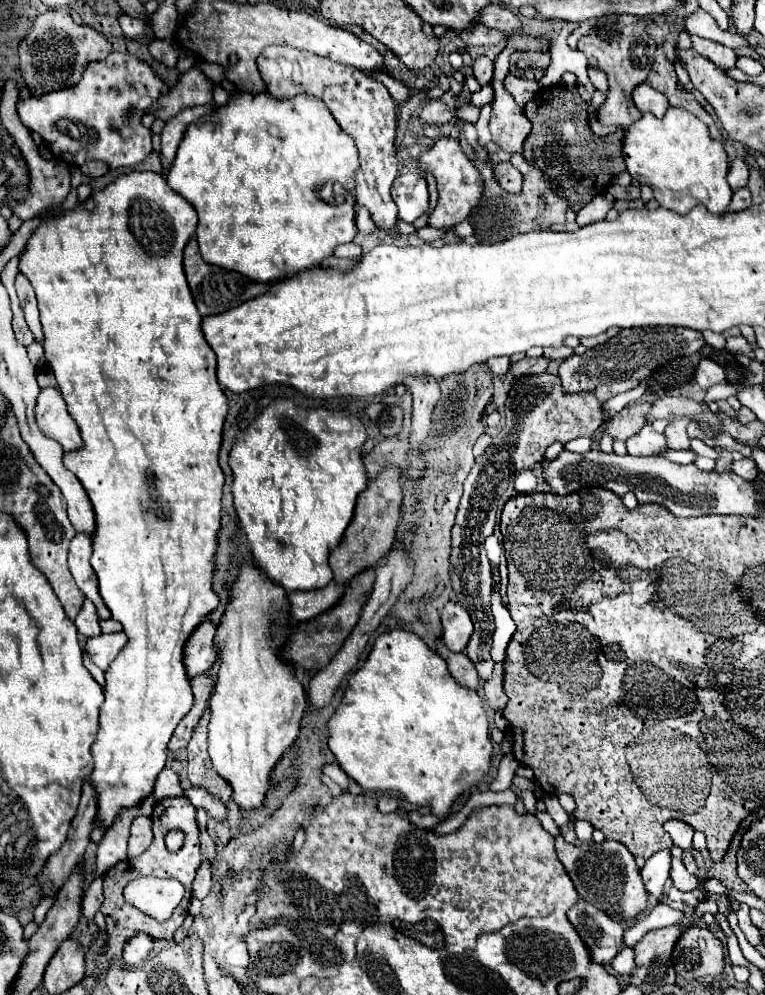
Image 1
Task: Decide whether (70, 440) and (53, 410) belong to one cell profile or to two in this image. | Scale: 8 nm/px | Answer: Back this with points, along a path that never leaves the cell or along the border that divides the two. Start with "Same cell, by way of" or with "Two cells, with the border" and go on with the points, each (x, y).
Same cell, by way of (55, 426)

